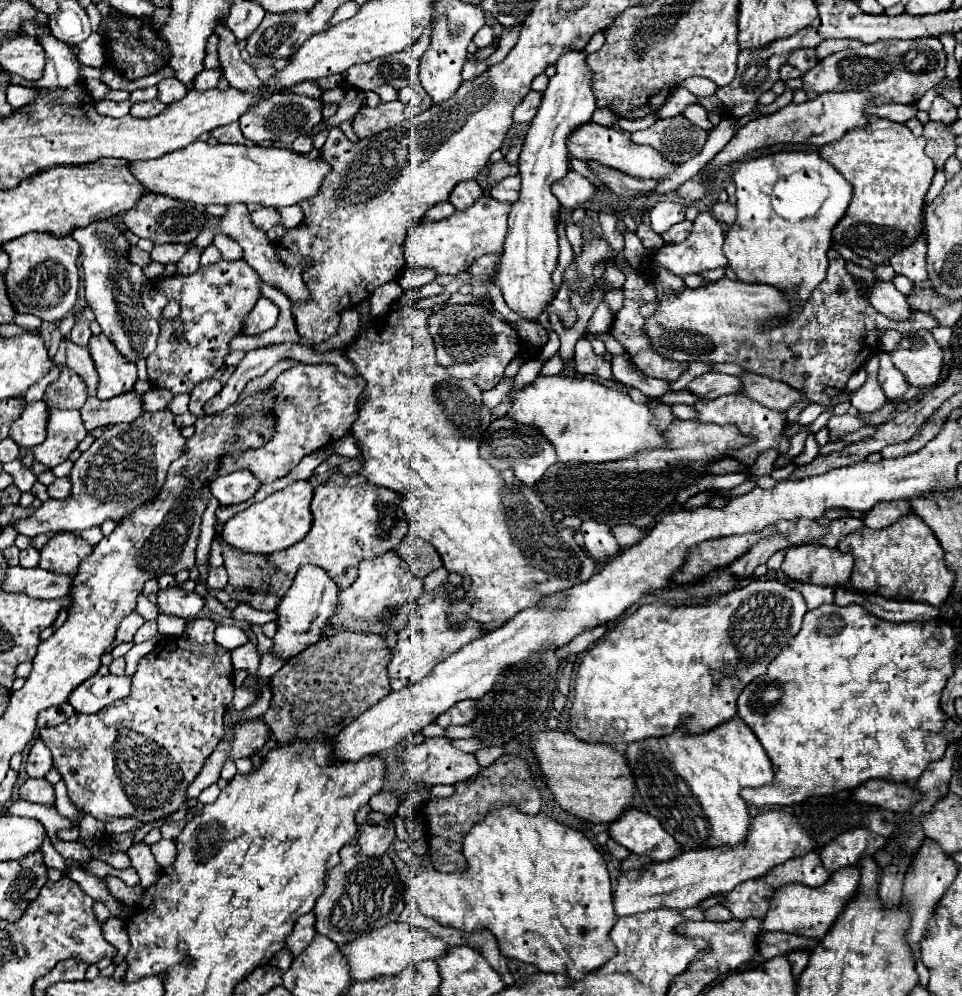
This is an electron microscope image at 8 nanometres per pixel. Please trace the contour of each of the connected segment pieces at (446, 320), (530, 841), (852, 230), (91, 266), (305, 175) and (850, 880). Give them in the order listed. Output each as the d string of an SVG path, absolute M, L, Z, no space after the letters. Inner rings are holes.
M473 304L447 306L443 314L429 316L427 320L429 334L437 346L437 360L453 378L473 380L483 392L497 386L503 378L505 366L519 352L519 336L517 332L501 318L491 312L483 312Z
M503 804L501 808L491 808L487 816L469 830L463 842L463 856L467 868L461 872L447 874L425 870L407 878L405 906L413 902L421 914L443 926L453 926L465 932L491 930L499 942L501 954L533 964L541 972L561 972L579 980L583 974L601 968L611 956L615 956L615 946L609 940L615 913L607 864L583 832L549 818L545 812L525 814L513 804Z
M869 116L867 126L853 128L841 140L819 148L821 156L841 168L841 174L853 184L853 200L833 230L833 242L851 248L873 264L883 264L923 234L925 194L935 174L935 164L925 154L925 142L923 136L913 136L905 124ZM869 226L895 228L903 234L865 234Z
M95 220L85 228L75 228L71 234L73 240L81 246L81 266L85 280L85 298L95 318L103 330L103 334L117 346L117 350L131 362L137 358L147 358L155 350L155 340L159 334L159 324L143 306L141 288L149 280L139 264L127 262L129 258L129 240L125 232L109 222Z
M195 140L189 144L189 148L181 148L181 152L169 152L157 160L145 160L131 164L133 176L149 190L155 194L165 194L175 200L183 202L193 202L193 204L251 204L257 202L261 206L271 206L271 208L285 208L299 204L301 200L309 200L317 196L317 190L321 188L321 180L333 170L333 166L323 160L323 158L309 158L307 154L287 150L287 148L265 148L265 146L245 146L245 144L217 144L209 146L207 142Z
M849 866L849 868L841 868L839 872L833 872L833 876L823 886L817 888L801 888L797 884L789 884L789 888L781 888L781 892L775 892L769 912L763 920L763 930L769 932L781 930L781 932L791 932L791 934L821 940L835 924L839 914L845 910L849 900L857 896L859 882L861 882L859 868Z

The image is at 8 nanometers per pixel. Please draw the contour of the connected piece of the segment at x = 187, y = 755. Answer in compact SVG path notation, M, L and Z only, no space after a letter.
M211 618L187 622L183 636L163 636L157 648L139 660L127 698L97 714L73 714L63 724L39 732L53 754L53 766L65 782L71 802L81 812L97 820L135 816L139 822L153 824L161 816L187 810L187 788L223 738L223 714L233 698L233 664L229 652L215 644L213 632L215 622Z

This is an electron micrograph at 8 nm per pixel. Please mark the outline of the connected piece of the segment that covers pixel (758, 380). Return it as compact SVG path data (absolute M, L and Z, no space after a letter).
M745 372L741 376L741 382L743 382L743 390L741 390L743 394L773 410L787 412L797 402L807 400L803 392L797 392L795 388L789 388L789 384L781 384L779 380L773 380L769 376L757 376Z

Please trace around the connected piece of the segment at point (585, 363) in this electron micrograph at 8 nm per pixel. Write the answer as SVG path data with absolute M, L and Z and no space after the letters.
M581 338L575 344L575 362L577 362L577 372L579 374L591 374L591 376L599 376L599 378L613 378L611 372L611 364L593 352L591 342L587 338Z

